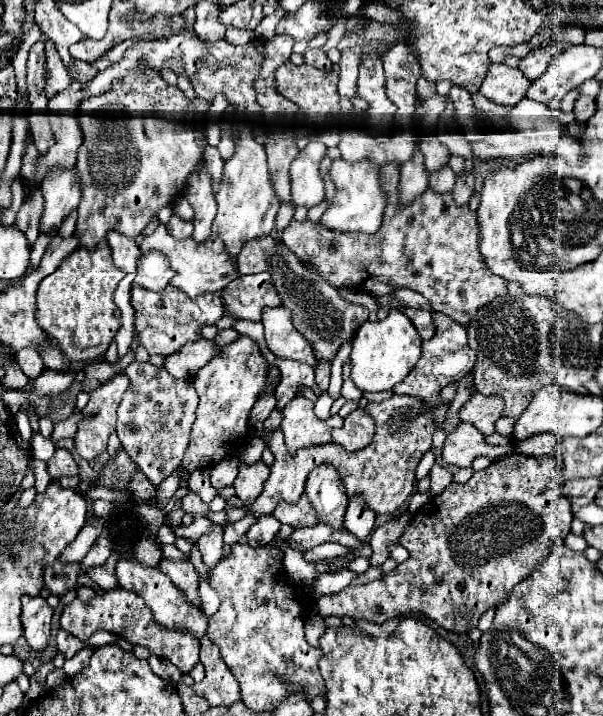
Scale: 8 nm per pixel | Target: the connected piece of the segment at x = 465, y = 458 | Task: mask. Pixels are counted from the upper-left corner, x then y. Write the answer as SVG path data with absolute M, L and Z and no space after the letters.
M458 424L454 432L446 436L444 448L442 448L442 460L448 466L458 468L470 468L474 458L488 456L492 460L498 460L502 456L510 456L514 452L514 444L508 442L504 446L488 446L484 442L484 436L472 426L472 424Z

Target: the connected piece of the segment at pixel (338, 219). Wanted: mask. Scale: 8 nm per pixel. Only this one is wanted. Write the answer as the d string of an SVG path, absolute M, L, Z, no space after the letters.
M334 160L330 166L330 178L336 184L336 196L330 200L328 210L322 214L320 224L334 232L362 232L376 234L382 224L382 214L386 206L386 196L380 188L380 168L368 160L348 164L344 160Z

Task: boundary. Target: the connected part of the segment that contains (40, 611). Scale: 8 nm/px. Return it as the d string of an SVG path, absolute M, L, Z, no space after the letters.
M22 596L22 604L24 604L24 612L22 612L24 638L34 650L42 650L50 638L50 618L54 610L40 596L36 598Z

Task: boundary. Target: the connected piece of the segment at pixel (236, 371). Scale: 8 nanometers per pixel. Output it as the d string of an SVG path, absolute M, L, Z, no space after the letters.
M240 336L232 344L224 346L210 364L206 364L194 376L194 388L200 404L196 410L196 422L192 426L192 438L182 460L182 468L192 472L196 468L210 468L236 450L238 438L248 438L248 416L256 400L268 388L270 364L260 354L258 344L252 338Z

